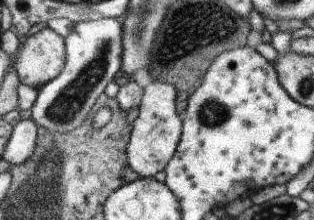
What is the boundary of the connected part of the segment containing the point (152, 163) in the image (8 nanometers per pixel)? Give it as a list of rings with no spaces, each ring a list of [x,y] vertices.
[[[151,81],[143,87],[143,100],[138,106],[138,117],[132,128],[130,144],[127,154],[131,168],[141,177],[153,177],[156,172],[164,170],[175,152],[179,132],[181,132],[181,120],[175,112],[177,106],[173,85],[162,81]]]

